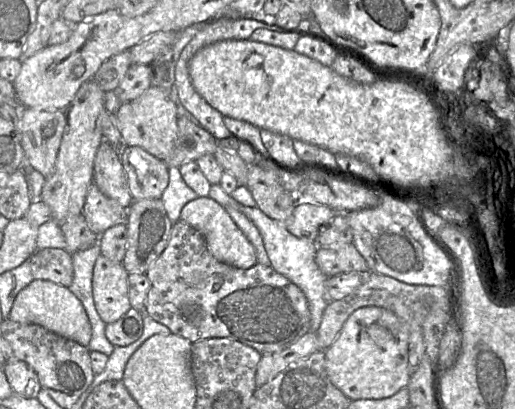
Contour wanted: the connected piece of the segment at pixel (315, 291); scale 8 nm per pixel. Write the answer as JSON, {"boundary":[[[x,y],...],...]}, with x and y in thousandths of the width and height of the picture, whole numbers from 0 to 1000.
{"boundary":[[[427,450],[410,452],[404,482],[423,494],[431,506],[450,506],[464,513],[497,553],[511,584],[526,653],[579,699],[590,716],[604,773],[602,812],[616,814],[629,760],[639,743],[631,726],[629,702],[635,677],[621,663],[612,641],[612,621],[617,609],[616,597],[594,592],[569,577],[557,562],[551,543],[522,533],[501,506],[472,504],[441,474]]]}

